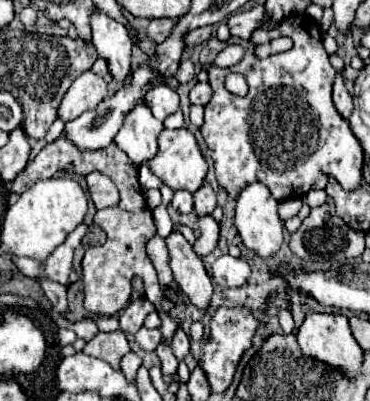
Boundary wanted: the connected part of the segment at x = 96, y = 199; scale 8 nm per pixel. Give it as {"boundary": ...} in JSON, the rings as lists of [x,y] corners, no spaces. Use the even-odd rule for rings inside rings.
{"boundary":[[[97,171],[89,173],[87,185],[89,185],[89,193],[91,193],[91,199],[97,209],[115,207],[119,203],[119,191],[117,191],[115,183],[109,177],[105,177],[103,173],[97,173]]]}

